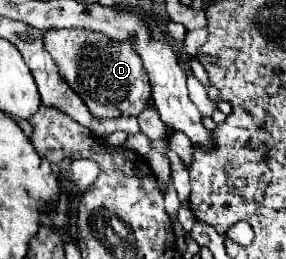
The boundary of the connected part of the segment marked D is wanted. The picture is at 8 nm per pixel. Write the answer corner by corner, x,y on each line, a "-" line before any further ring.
48,29
44,33
44,45
54,57
62,79
82,97
94,117
138,117
146,109
146,99
152,91
132,41
110,41
104,33
90,29

